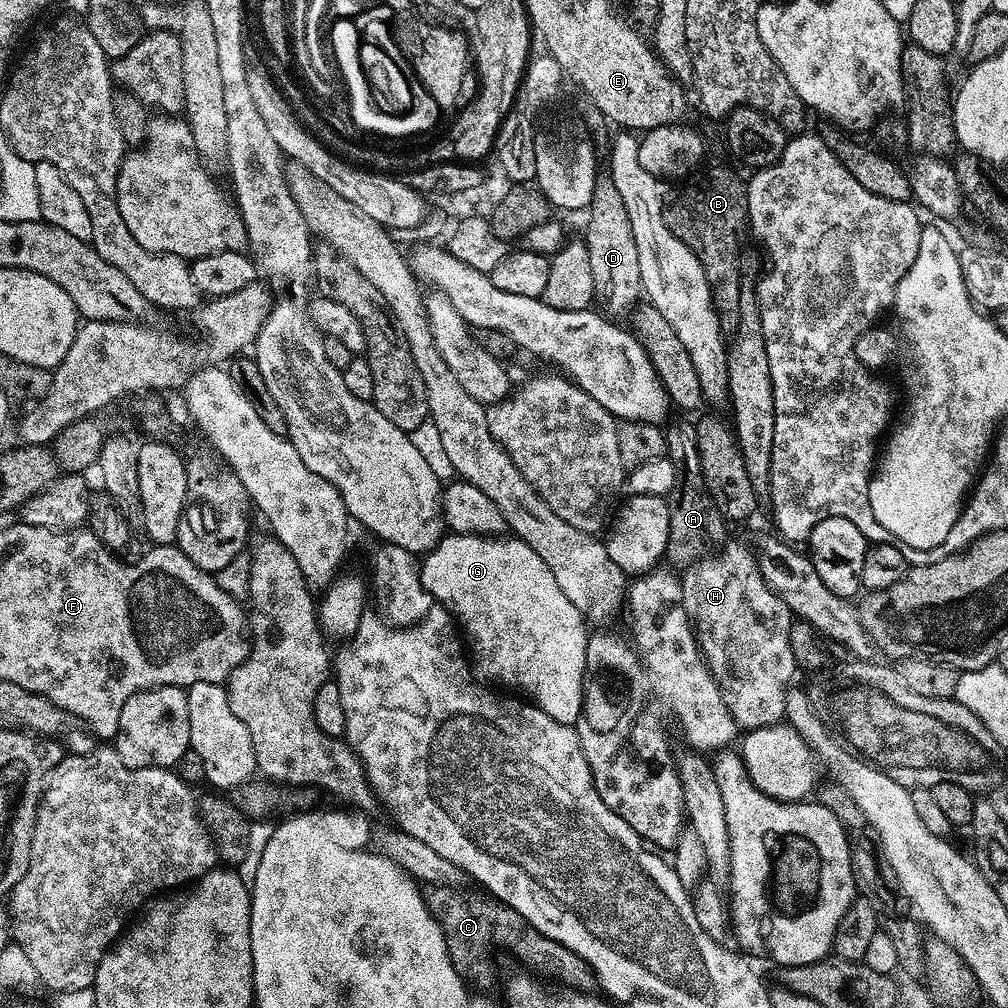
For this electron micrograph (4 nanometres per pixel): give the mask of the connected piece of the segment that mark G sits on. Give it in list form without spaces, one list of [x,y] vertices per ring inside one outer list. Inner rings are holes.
[[[445,535],[423,557],[424,565],[418,571],[420,584],[437,605],[452,613],[463,635],[472,639],[472,648],[476,651],[475,663],[478,668],[480,663],[489,681],[517,684],[525,692],[523,695],[550,714],[550,718],[575,725],[581,716],[581,704],[584,703],[584,655],[589,637],[589,633],[584,632],[585,617],[558,588],[545,562],[524,540],[496,539],[500,538],[491,535]]]

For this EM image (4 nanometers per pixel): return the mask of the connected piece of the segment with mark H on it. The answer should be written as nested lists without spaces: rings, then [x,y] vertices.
[[[727,539],[722,550],[711,556],[701,557],[687,565],[681,573],[683,606],[688,620],[696,635],[696,643],[714,677],[729,676],[732,681],[728,688],[732,691],[727,697],[727,704],[732,716],[741,729],[768,728],[772,724],[781,723],[785,719],[786,689],[792,671],[798,665],[790,650],[789,626],[794,615],[785,602],[777,596],[761,574],[759,559],[752,551],[738,540]]]

